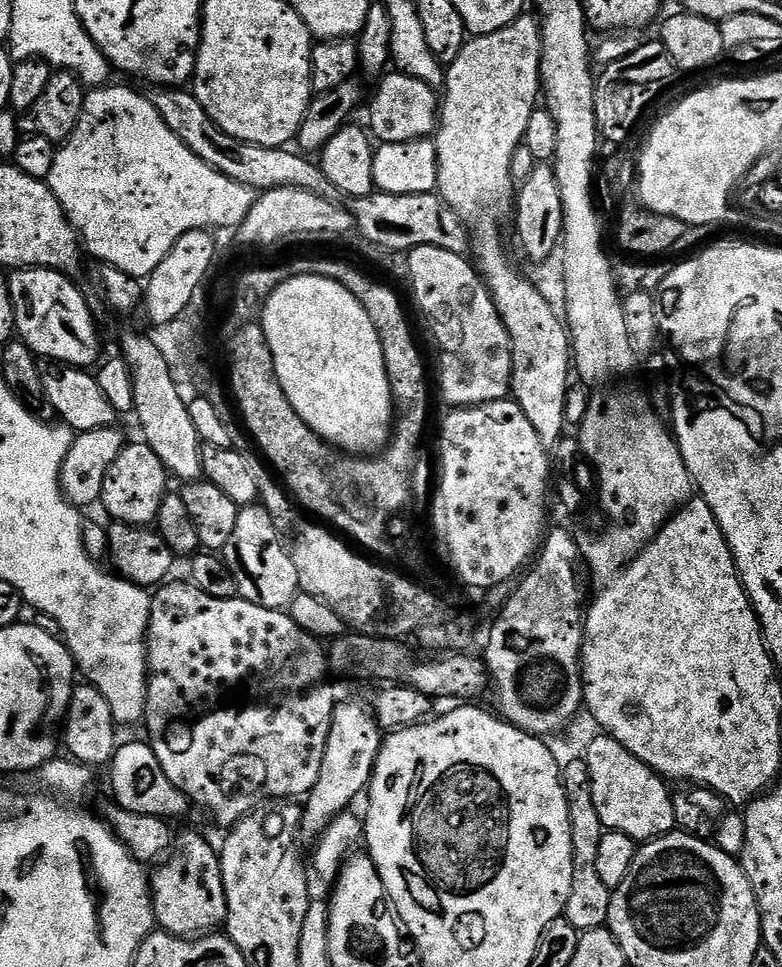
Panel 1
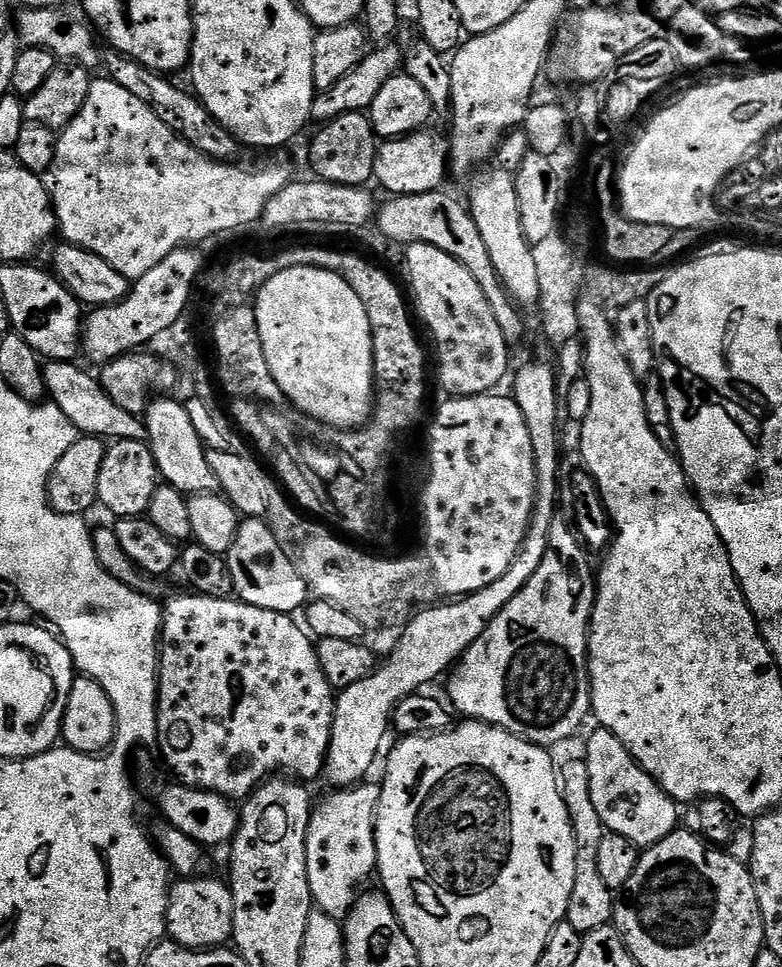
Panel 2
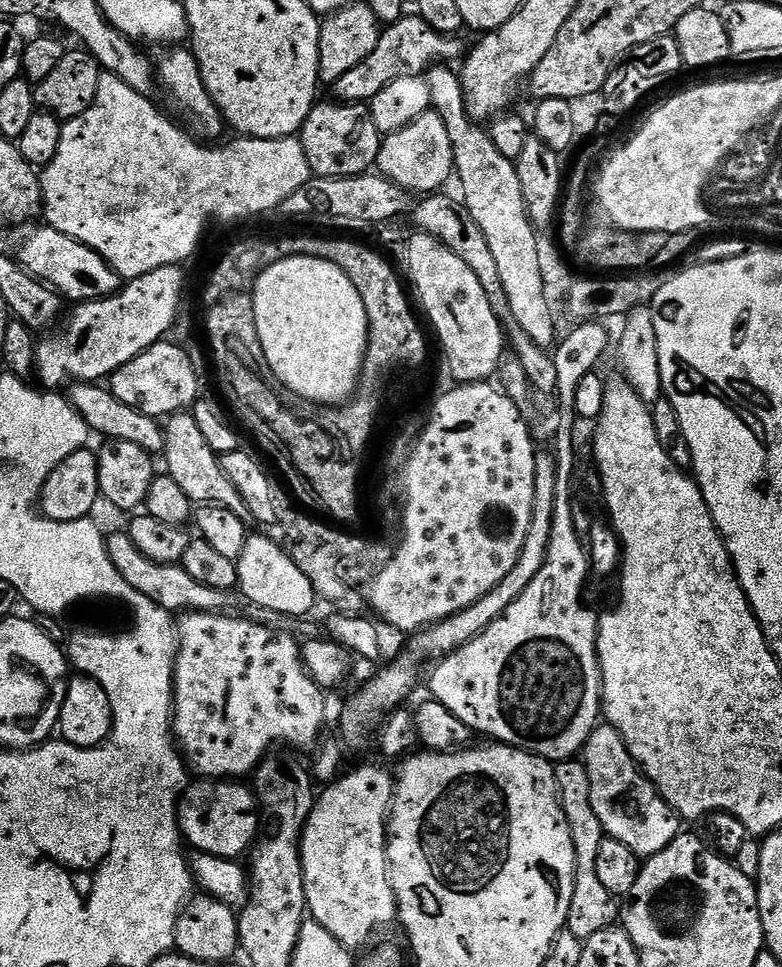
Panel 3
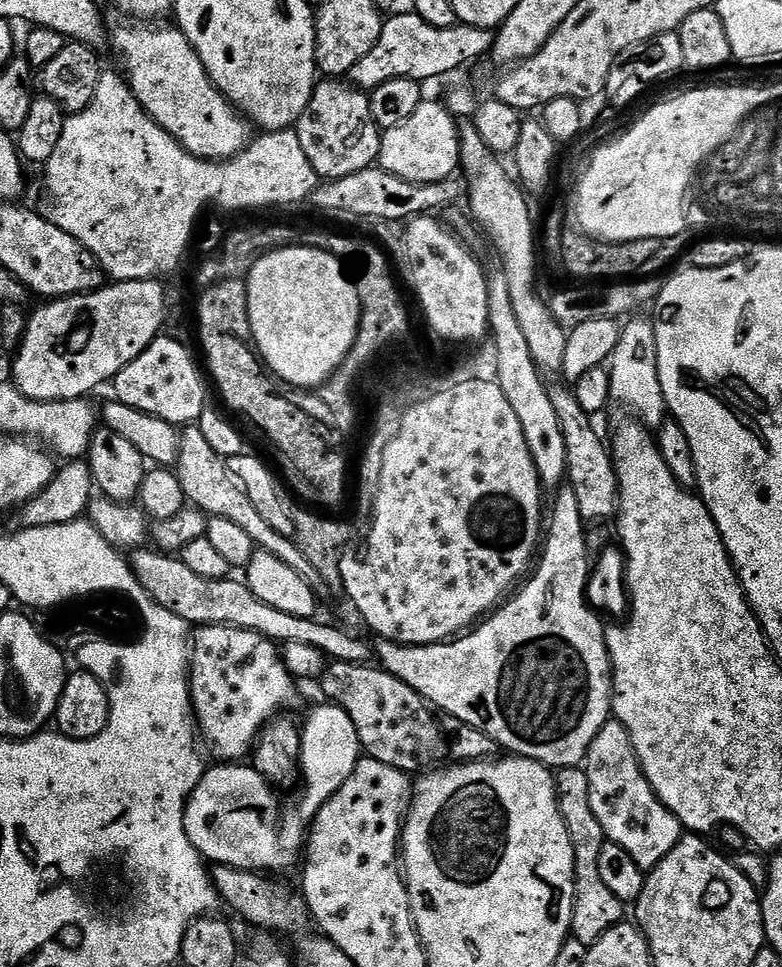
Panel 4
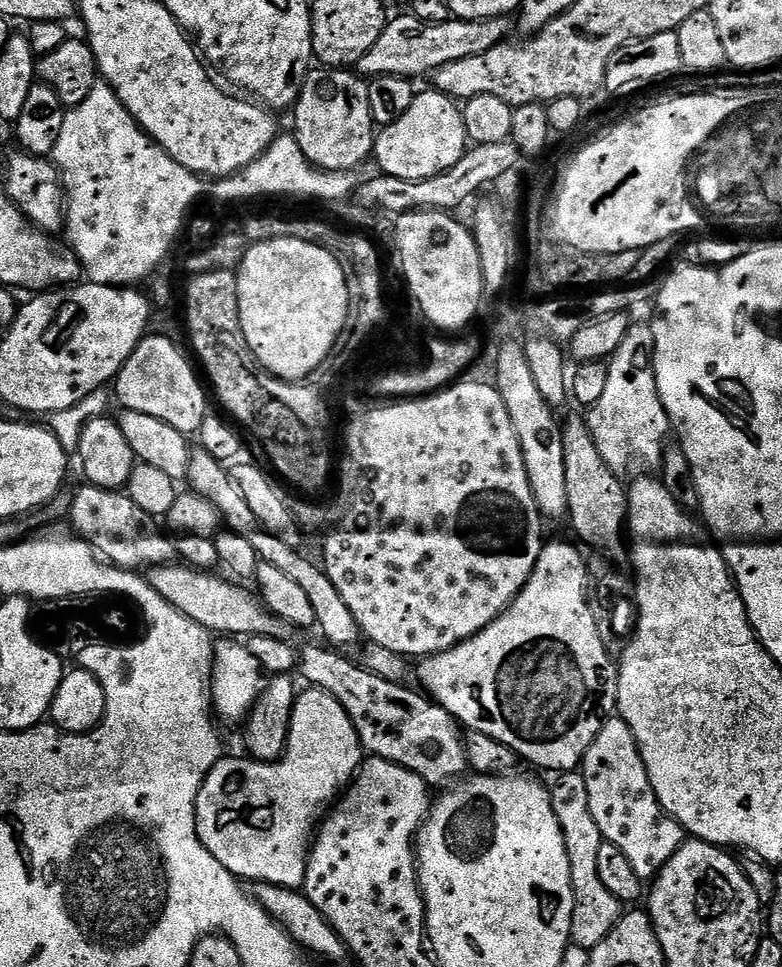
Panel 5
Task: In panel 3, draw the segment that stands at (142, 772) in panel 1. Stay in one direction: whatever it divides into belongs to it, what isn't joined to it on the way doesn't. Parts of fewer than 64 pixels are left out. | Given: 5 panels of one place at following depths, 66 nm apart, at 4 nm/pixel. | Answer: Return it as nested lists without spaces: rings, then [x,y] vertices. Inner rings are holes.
[[[201,779],[199,782],[189,783],[186,791],[181,795],[178,805],[178,823],[185,841],[188,840],[191,846],[198,852],[209,852],[215,856],[221,856],[227,860],[236,860],[240,855],[247,853],[253,847],[258,833],[262,828],[262,816],[258,811],[258,801],[255,791],[248,788],[244,782],[233,782],[227,780],[209,780]]]

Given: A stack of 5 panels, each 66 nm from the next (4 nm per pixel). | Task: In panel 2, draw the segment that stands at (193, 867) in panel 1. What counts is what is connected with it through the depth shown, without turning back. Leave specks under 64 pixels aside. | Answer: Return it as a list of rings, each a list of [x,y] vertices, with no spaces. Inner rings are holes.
[[[211,875],[195,878],[180,878],[171,885],[168,894],[168,931],[171,943],[180,944],[184,948],[207,950],[227,945],[232,939],[232,923],[234,922],[234,898],[232,889],[223,879],[212,880]]]

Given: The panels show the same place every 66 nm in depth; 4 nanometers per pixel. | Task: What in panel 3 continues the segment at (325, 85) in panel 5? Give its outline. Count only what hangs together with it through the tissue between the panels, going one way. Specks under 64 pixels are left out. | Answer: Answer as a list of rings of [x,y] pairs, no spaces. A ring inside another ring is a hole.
[[[331,103],[313,104],[303,128],[298,133],[313,177],[337,180],[371,173],[376,168],[382,139],[382,133],[374,126],[371,107],[368,104]]]

